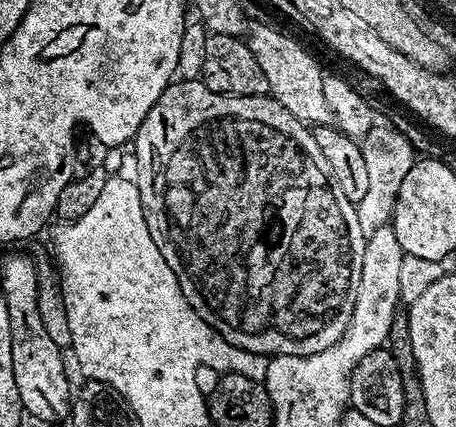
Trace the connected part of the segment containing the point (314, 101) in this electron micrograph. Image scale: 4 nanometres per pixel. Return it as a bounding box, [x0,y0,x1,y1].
[247,27,333,125]

